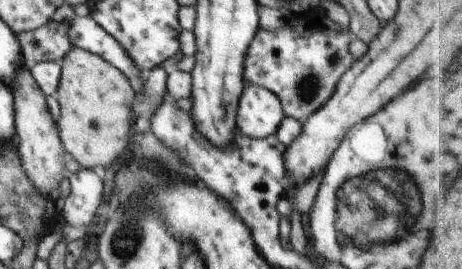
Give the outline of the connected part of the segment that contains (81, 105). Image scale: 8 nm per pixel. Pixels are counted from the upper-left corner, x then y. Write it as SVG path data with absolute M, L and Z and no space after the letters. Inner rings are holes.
M73 47L60 62L61 78L58 84L56 98L60 105L60 118L57 121L59 138L64 146L66 155L74 157L84 169L93 170L94 167L109 168L122 153L131 145L128 143L130 134L130 115L132 103L136 97L128 77L112 63L102 59L91 51Z

